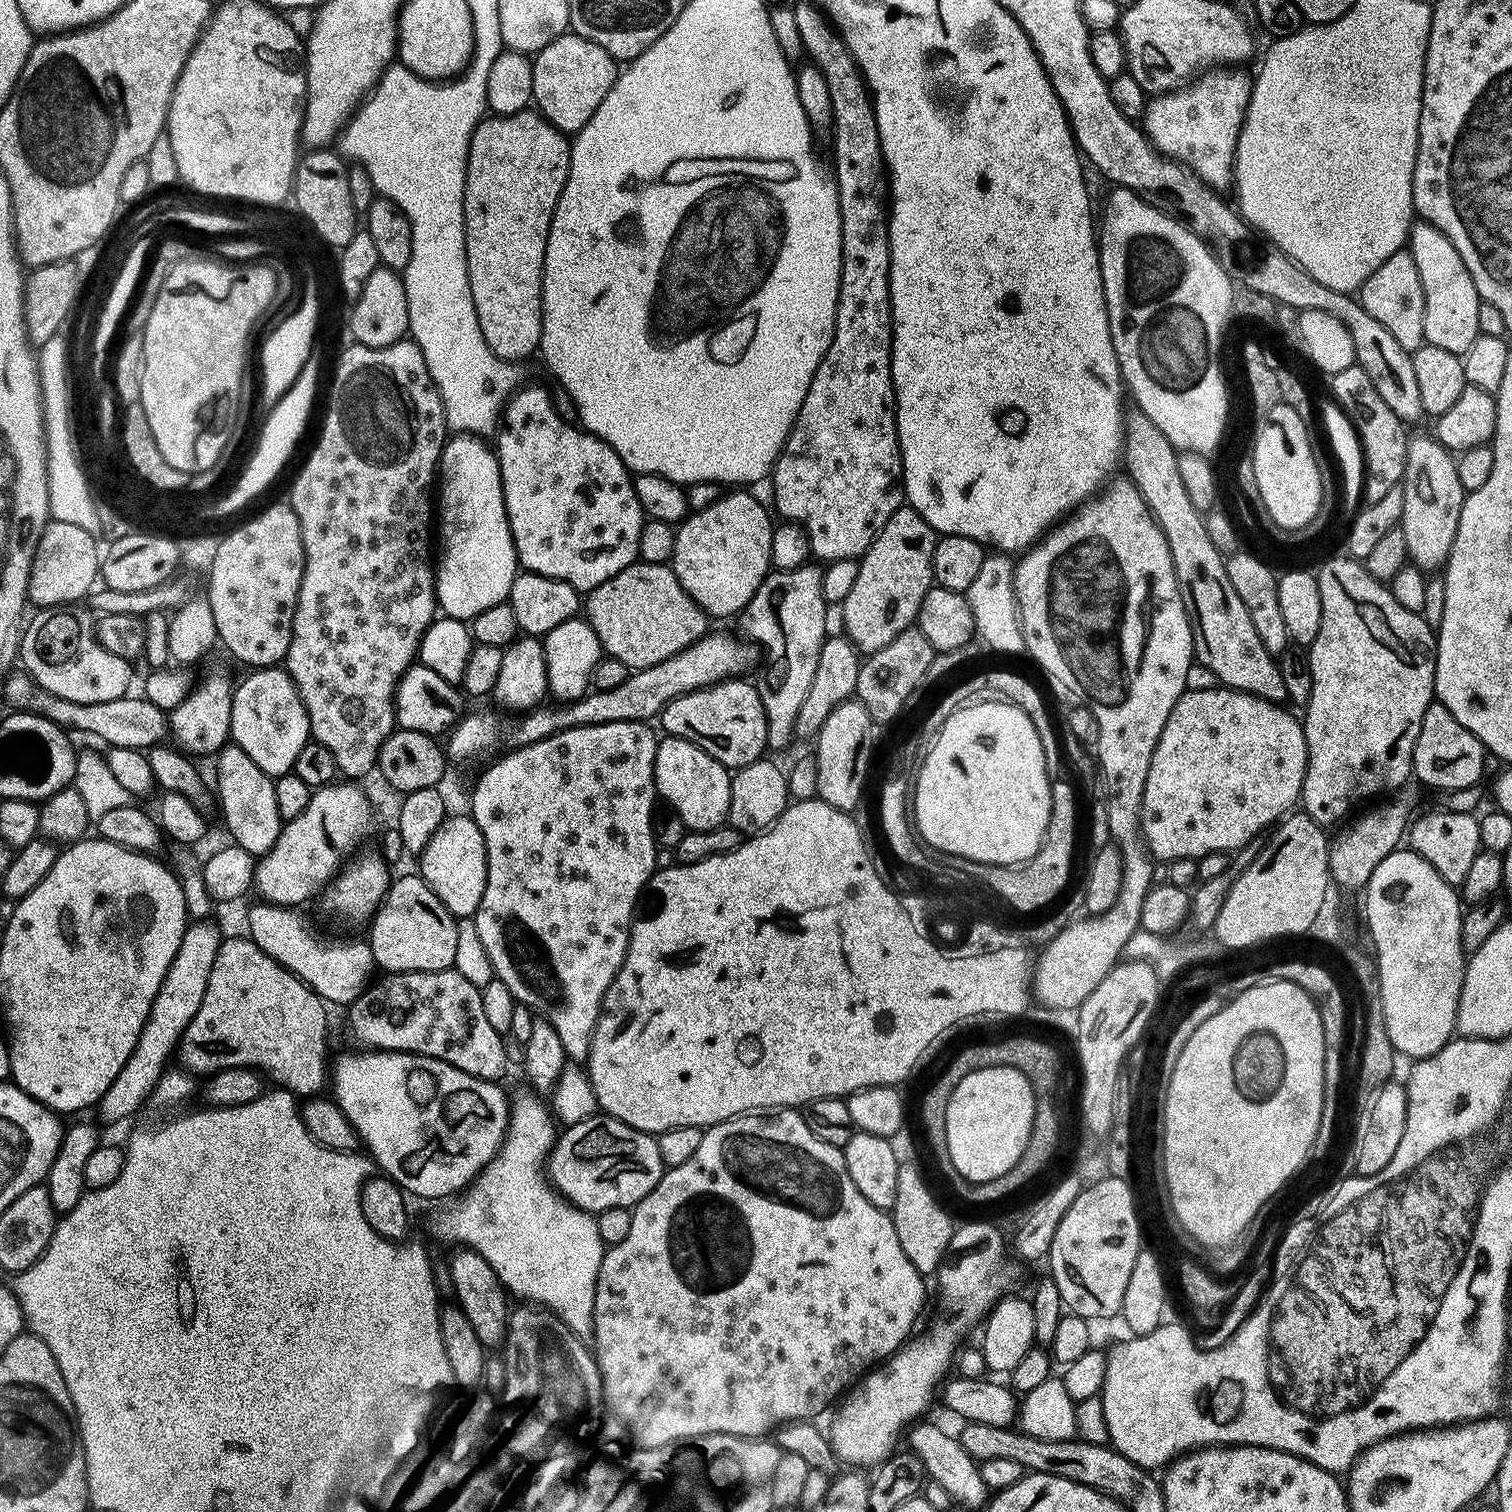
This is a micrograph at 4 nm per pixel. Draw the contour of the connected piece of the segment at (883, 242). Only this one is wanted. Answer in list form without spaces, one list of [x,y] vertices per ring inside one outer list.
[[[819,3],[796,4],[796,20],[798,32],[801,35],[802,46],[807,59],[818,70],[826,80],[827,89],[830,92],[830,102],[833,104],[832,129],[830,141],[832,140],[832,168],[836,182],[836,193],[840,203],[840,233],[842,234],[842,258],[840,259],[840,293],[838,294],[838,306],[836,307],[836,321],[834,322],[834,334],[832,335],[832,345],[826,350],[810,386],[806,390],[806,398],[798,410],[796,420],[792,424],[792,429],[788,435],[784,449],[780,452],[780,457],[776,459],[776,464],[772,467],[770,481],[772,480],[772,500],[776,503],[775,515],[781,521],[799,524],[808,536],[808,547],[811,555],[820,562],[831,562],[834,560],[855,560],[864,555],[865,550],[872,544],[872,539],[886,526],[890,514],[894,514],[905,503],[904,495],[904,463],[900,457],[900,443],[896,433],[896,391],[892,381],[892,299],[890,298],[890,230],[888,229],[888,218],[890,215],[890,181],[882,154],[882,142],[876,129],[876,111],[872,105],[872,93],[868,90],[868,83],[864,81],[856,60],[850,54],[846,42],[836,31],[836,25],[824,15]]]

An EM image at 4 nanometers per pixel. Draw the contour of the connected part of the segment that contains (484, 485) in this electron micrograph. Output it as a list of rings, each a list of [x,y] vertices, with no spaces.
[[[453,435],[441,450],[438,465],[440,536],[444,539],[444,549],[440,552],[440,561],[437,559],[434,564],[436,603],[444,616],[452,616],[455,620],[465,622],[471,622],[484,610],[507,601],[510,586],[518,575],[516,547],[512,541],[512,531],[508,525],[506,506],[502,498],[500,467],[495,451],[484,444],[487,443],[478,436]]]

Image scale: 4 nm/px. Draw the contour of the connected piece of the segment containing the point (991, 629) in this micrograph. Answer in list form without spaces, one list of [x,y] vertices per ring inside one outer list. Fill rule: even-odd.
[[[1007,553],[985,555],[978,575],[965,590],[967,604],[974,615],[975,633],[981,643],[1000,654],[1021,654],[1025,651],[1024,633],[1020,629],[1019,608],[1012,586],[1015,563]]]

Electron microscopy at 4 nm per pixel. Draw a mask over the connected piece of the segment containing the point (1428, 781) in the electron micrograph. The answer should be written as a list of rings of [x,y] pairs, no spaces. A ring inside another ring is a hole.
[[[1434,702],[1422,718],[1422,730],[1418,730],[1418,742],[1414,742],[1412,771],[1415,779],[1420,779],[1428,788],[1437,788],[1441,794],[1457,792],[1463,788],[1476,788],[1484,776],[1484,744],[1446,706]]]

